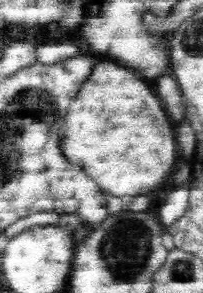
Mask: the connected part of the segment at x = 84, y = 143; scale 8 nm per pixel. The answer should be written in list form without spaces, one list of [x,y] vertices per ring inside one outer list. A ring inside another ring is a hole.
[[[103,61],[94,65],[85,85],[77,93],[75,101],[69,105],[69,113],[65,117],[65,125],[61,127],[61,153],[69,163],[81,165],[87,175],[93,177],[93,181],[99,185],[101,193],[107,195],[147,195],[155,187],[159,187],[175,167],[175,155],[177,155],[177,141],[173,125],[161,107],[161,101],[153,93],[153,89],[137,79],[132,70],[123,69],[123,66],[115,65],[111,61]]]

